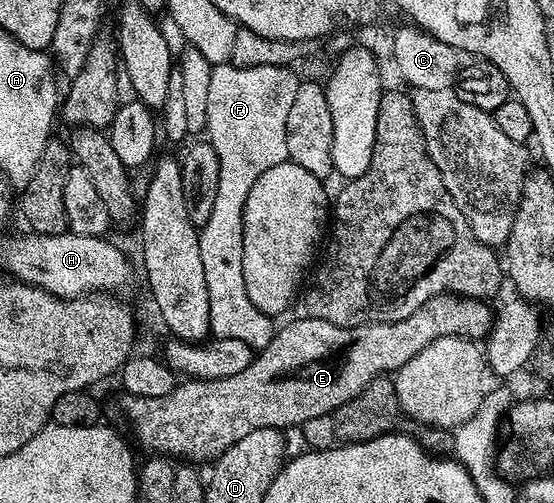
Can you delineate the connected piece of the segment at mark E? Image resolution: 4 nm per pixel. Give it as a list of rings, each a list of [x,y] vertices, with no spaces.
[[[442,294],[433,300],[429,300],[421,308],[417,308],[417,312],[413,312],[413,316],[396,322],[366,322],[360,326],[338,326],[337,324],[329,324],[329,320],[302,316],[303,318],[289,323],[288,326],[280,325],[276,329],[275,335],[269,340],[269,344],[256,353],[255,359],[251,361],[249,368],[245,368],[245,372],[236,372],[234,376],[225,376],[221,380],[201,380],[200,378],[183,380],[175,385],[173,392],[169,392],[169,396],[146,398],[145,396],[133,396],[132,394],[124,393],[122,395],[123,414],[127,417],[127,422],[131,425],[131,430],[135,433],[136,440],[145,449],[151,450],[147,452],[152,455],[176,456],[175,454],[180,454],[183,457],[180,459],[186,460],[188,463],[207,464],[221,457],[229,448],[233,448],[233,444],[237,444],[237,440],[249,436],[249,432],[257,432],[257,428],[273,428],[274,430],[285,431],[288,426],[302,427],[307,420],[311,420],[315,416],[334,415],[335,410],[341,408],[341,404],[353,400],[353,396],[357,396],[373,379],[394,375],[396,370],[401,369],[405,364],[409,364],[409,360],[413,360],[413,356],[417,352],[421,352],[421,348],[425,348],[425,344],[433,344],[433,340],[437,340],[441,336],[453,336],[456,334],[462,338],[472,340],[486,339],[487,335],[491,333],[493,321],[493,310],[490,310],[487,306],[490,305],[482,298],[462,298],[460,294]]]

